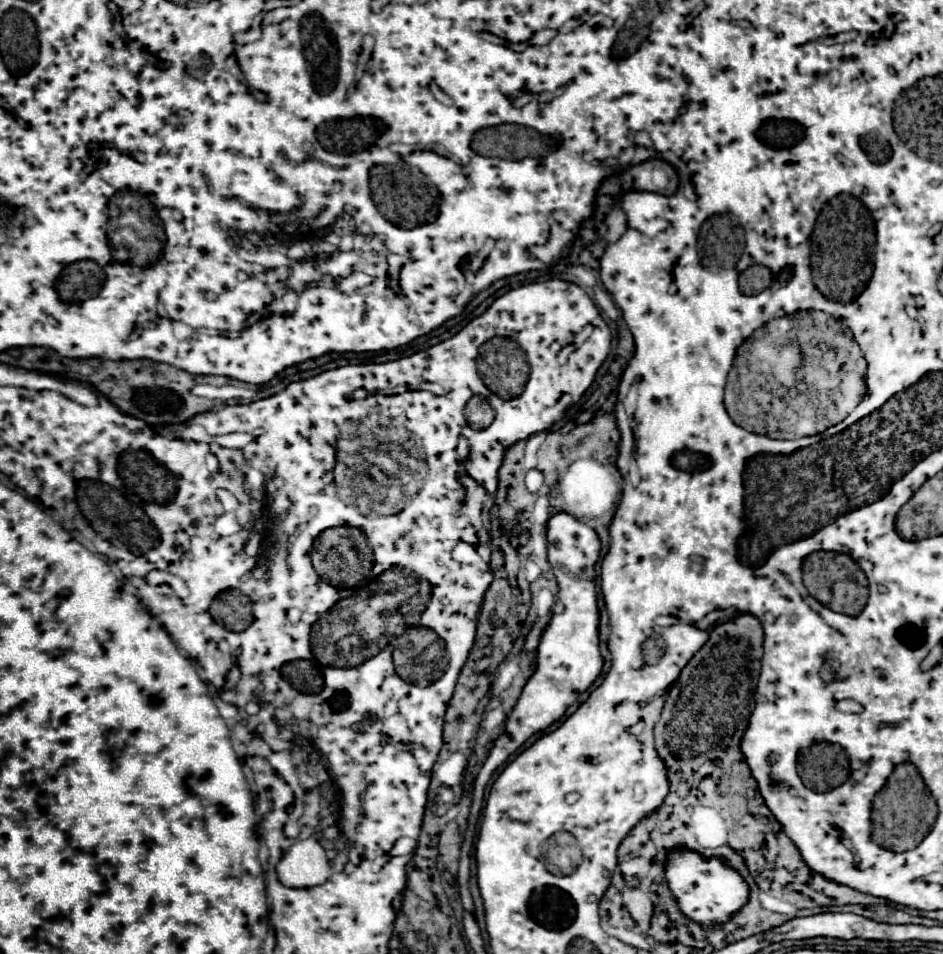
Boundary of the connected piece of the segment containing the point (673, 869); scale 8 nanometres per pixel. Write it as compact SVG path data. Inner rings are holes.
M674 850L668 854L666 880L684 916L708 926L726 922L748 900L748 886L736 872L726 868L718 858L706 860L690 850Z

